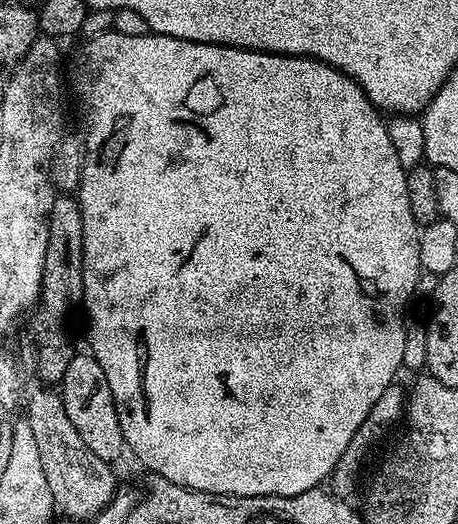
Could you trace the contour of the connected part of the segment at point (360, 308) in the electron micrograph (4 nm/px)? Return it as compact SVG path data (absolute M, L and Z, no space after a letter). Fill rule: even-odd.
M111 31L111 32L104 32L104 33L103 33L103 34L99 34L99 35L98 35L98 36L91 36L91 37L88 37L88 39L86 39L86 40L85 40L85 41L84 41L84 43L85 43L85 45L83 45L83 46L82 46L82 48L81 48L81 49L79 49L79 50L78 50L78 52L77 52L77 57L75 57L75 58L74 58L74 60L73 60L73 69L71 69L71 70L70 70L70 72L69 72L69 69L68 69L68 72L67 72L67 84L68 84L68 87L69 87L69 84L70 84L70 86L71 86L71 87L73 87L73 88L74 88L74 90L75 90L75 91L77 91L77 104L78 104L78 106L79 106L79 107L81 107L81 116L82 116L82 118L83 118L83 119L85 119L85 136L84 136L84 135L83 135L83 151L84 151L84 154L85 154L85 161L84 161L84 162L83 162L83 170L82 170L82 171L81 171L81 187L80 187L80 188L78 188L78 189L77 189L77 191L76 191L76 193L75 193L75 195L76 195L76 198L77 198L77 201L78 201L78 202L79 202L79 206L80 206L80 207L81 207L81 213L82 213L82 214L83 214L83 298L82 298L82 299L81 299L81 304L82 304L82 305L83 305L83 309L84 309L84 308L85 308L85 316L86 316L86 318L87 318L87 319L89 319L89 348L88 348L88 351L89 351L89 352L90 352L90 353L91 353L91 354L92 354L92 356L94 356L94 358L96 358L96 359L97 359L97 361L98 361L98 362L99 362L99 366L103 366L103 374L107 374L107 386L111 386L111 394L112 394L112 395L113 395L113 401L114 401L114 402L115 402L115 410L116 410L116 411L117 411L117 413L118 413L118 414L119 414L119 426L120 426L120 427L121 427L121 429L122 429L122 430L123 430L123 438L124 438L124 439L125 439L125 446L126 446L126 449L128 449L128 451L129 451L129 452L130 452L130 453L131 453L131 452L132 452L132 451L133 451L133 456L134 456L134 458L135 458L135 459L137 459L137 460L138 460L138 462L139 462L139 463L141 463L141 464L142 464L142 466L143 466L143 467L145 467L145 468L150 468L150 470L151 470L151 471L150 471L150 473L152 473L152 475L153 475L153 476L161 476L161 477L163 477L163 478L164 478L164 480L169 480L169 481L171 481L171 482L172 482L172 484L178 484L178 486L180 486L180 487L181 487L181 488L190 488L190 489L191 489L191 490L195 490L195 491L196 491L196 492L210 492L210 493L211 493L211 494L215 494L215 495L216 495L216 496L294 496L294 495L295 495L295 494L303 494L303 493L304 493L304 492L306 492L306 491L307 491L307 490L311 490L311 489L312 489L312 488L315 488L315 487L318 487L318 486L321 486L321 485L324 485L324 483L323 483L323 482L324 482L324 480L326 480L326 481L328 481L328 480L329 480L329 479L330 479L330 477L332 477L332 474L333 474L333 469L334 469L334 468L336 468L336 467L337 467L337 463L338 463L338 462L339 462L339 458L343 458L343 454L344 454L344 453L345 453L345 451L346 451L346 450L347 450L347 446L351 446L351 442L352 442L352 441L353 441L353 439L354 439L354 438L355 438L355 434L356 434L356 433L357 433L357 432L358 432L358 430L359 430L359 429L360 429L360 428L363 428L363 427L365 427L365 419L367 419L367 418L368 418L368 417L369 417L369 415L370 415L370 414L371 414L371 406L375 406L375 402L379 402L379 398L383 398L383 394L384 394L384 393L385 393L385 392L386 392L386 391L387 391L387 390L388 390L388 388L389 388L389 387L390 387L390 386L391 386L391 385L392 385L392 384L393 384L393 383L394 383L394 381L396 381L396 380L393 380L393 379L395 379L395 378L396 378L396 376L397 376L397 371L399 371L399 372L401 372L401 371L402 371L402 368L403 368L403 367L402 367L402 364L403 364L403 350L404 350L404 340L405 340L405 334L406 334L406 329L407 329L407 319L406 319L406 320L405 320L405 307L407 307L407 306L408 306L408 304L409 304L409 299L411 299L411 298L412 298L412 299L414 299L414 296L415 296L415 290L416 290L416 282L417 282L417 279L418 279L418 278L419 278L419 277L420 277L420 274L421 274L421 271L422 271L422 269L421 269L421 264L420 264L420 256L419 256L419 244L420 244L420 236L421 236L421 233L420 233L420 231L419 231L419 226L418 226L418 225L417 225L417 223L416 223L416 222L415 222L415 218L414 218L414 217L413 217L413 215L412 215L412 214L411 214L411 201L410 201L410 200L408 200L408 199L407 199L407 178L406 178L406 177L405 177L405 174L406 174L406 171L405 171L405 169L404 169L404 168L403 168L403 166L401 166L401 165L400 165L400 164L399 164L399 159L398 159L398 157L397 157L397 155L395 155L395 149L394 149L394 147L393 147L393 146L391 146L391 141L390 141L390 135L389 135L389 133L388 133L388 126L387 126L387 123L386 123L386 121L385 121L385 120L384 120L384 119L383 119L383 116L382 116L382 113L381 113L381 112L380 112L380 111L379 111L379 110L378 110L378 109L377 109L377 108L376 108L376 107L375 107L375 105L374 105L374 104L372 104L372 102L370 102L370 101L369 101L369 99L367 99L367 98L366 98L366 97L365 97L365 92L364 92L364 91L363 91L363 90L362 90L362 88L361 88L361 87L359 87L359 85L357 85L357 84L356 84L356 82L354 82L354 80L353 80L353 78L352 78L352 76L350 76L350 75L348 75L348 74L346 74L346 73L344 73L344 72L340 72L340 71L339 71L339 70L338 70L338 68L333 68L333 67L331 67L331 66L330 66L330 64L324 64L324 62L322 62L322 60L314 60L314 59L313 59L313 57L311 57L311 56L280 56L280 55L279 55L279 54L275 54L275 53L274 53L274 52L254 52L254 51L253 51L253 49L252 49L252 48L226 48L226 47L225 47L225 45L224 45L224 44L200 44L200 43L199 43L199 42L191 42L191 41L190 41L190 40L180 40L180 39L179 39L179 38L171 38L171 37L170 37L170 36L158 36L158 35L156 35L156 34L150 34L150 35L147 35L147 36L140 36L140 37L139 37L139 38L131 38L131 37L130 37L130 36L128 36L128 35L127 35L127 34L119 34L119 33L118 33L118 32L114 32L114 31Z

